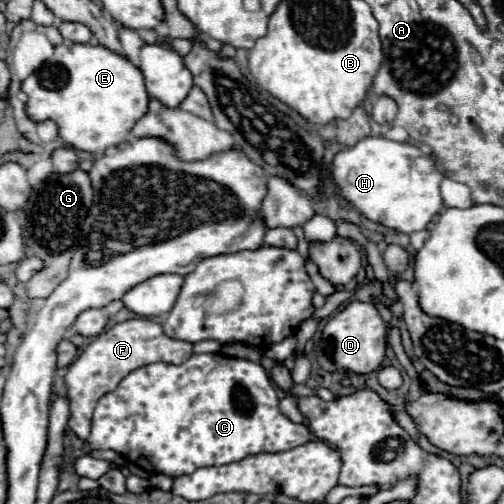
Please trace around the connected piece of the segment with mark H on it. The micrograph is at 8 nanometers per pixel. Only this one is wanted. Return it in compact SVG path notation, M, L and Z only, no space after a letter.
M367 136L355 146L335 154L331 162L331 180L339 188L339 194L355 206L365 218L379 222L391 230L411 234L425 230L433 216L443 210L439 184L443 172L421 172L417 168L421 150L411 144L399 144L383 136Z

